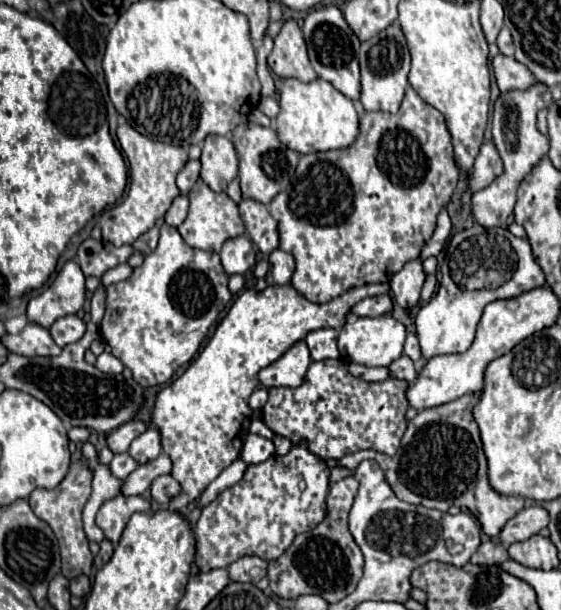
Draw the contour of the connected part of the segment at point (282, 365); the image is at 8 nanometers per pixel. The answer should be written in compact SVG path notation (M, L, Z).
M305 341L295 343L291 351L279 357L275 363L259 371L259 381L263 387L299 387L311 365L309 347Z

